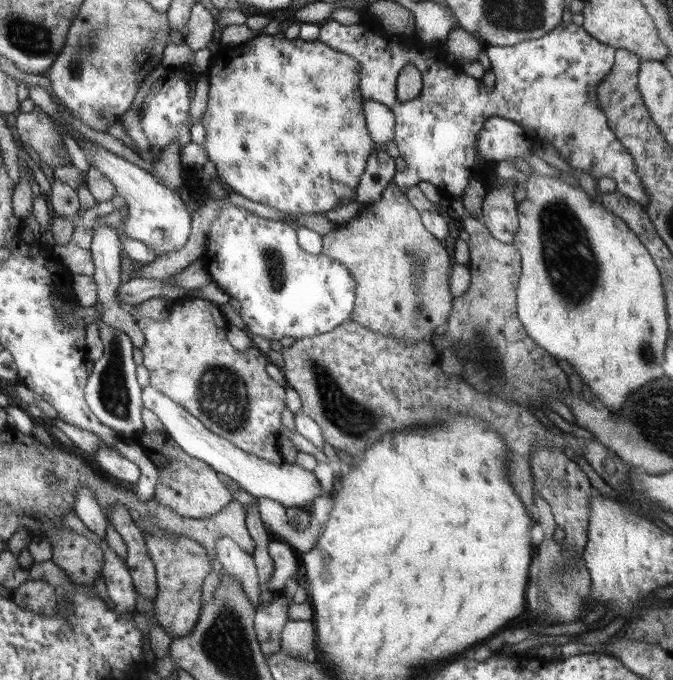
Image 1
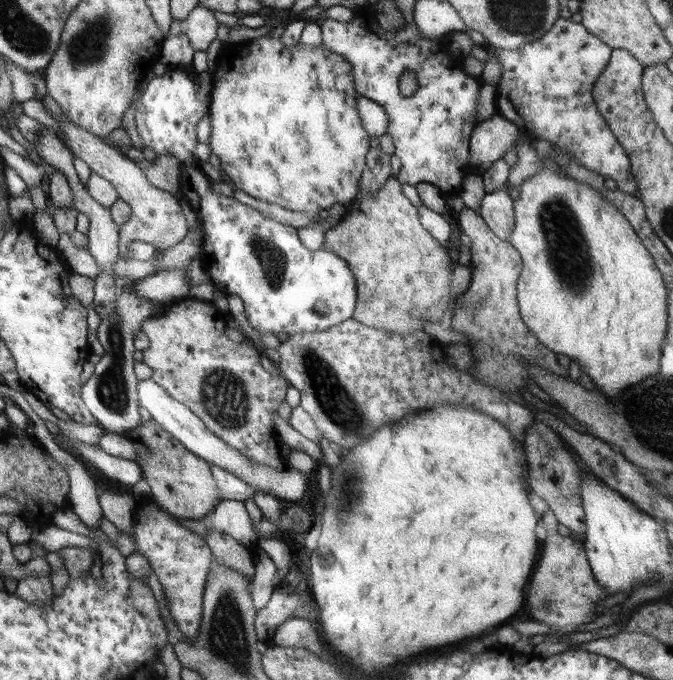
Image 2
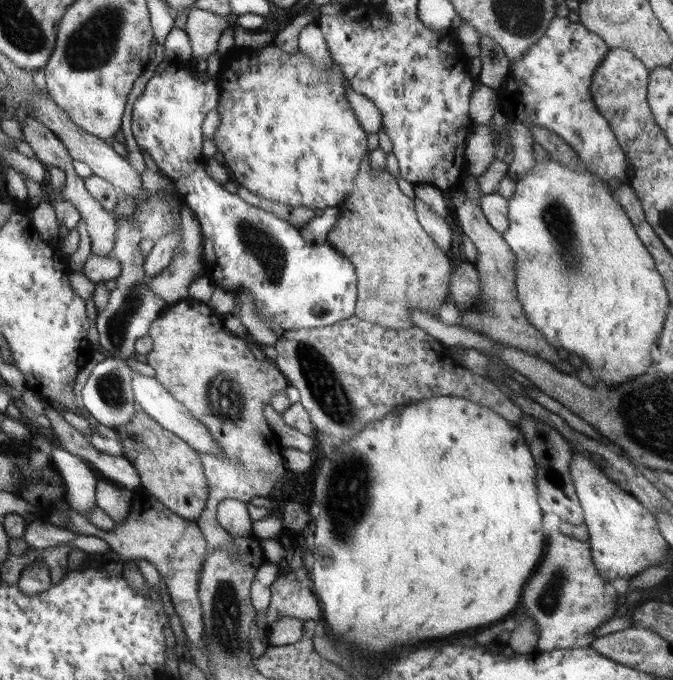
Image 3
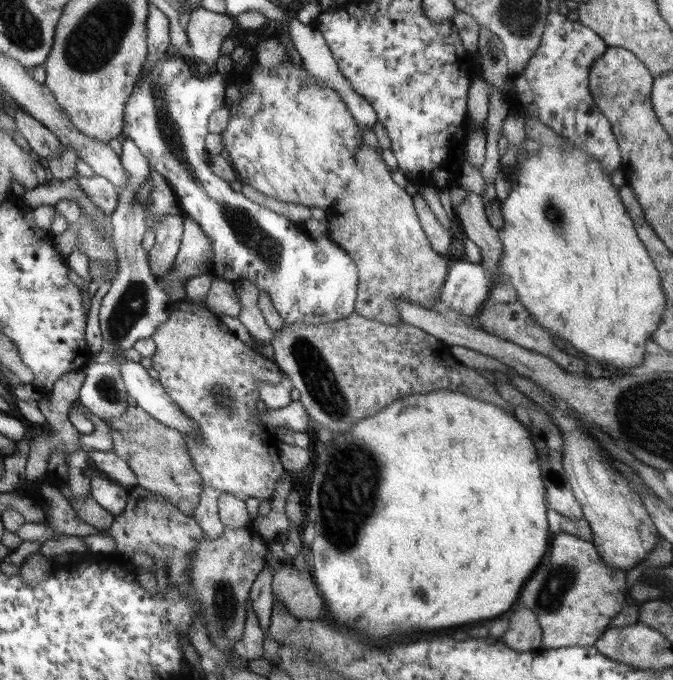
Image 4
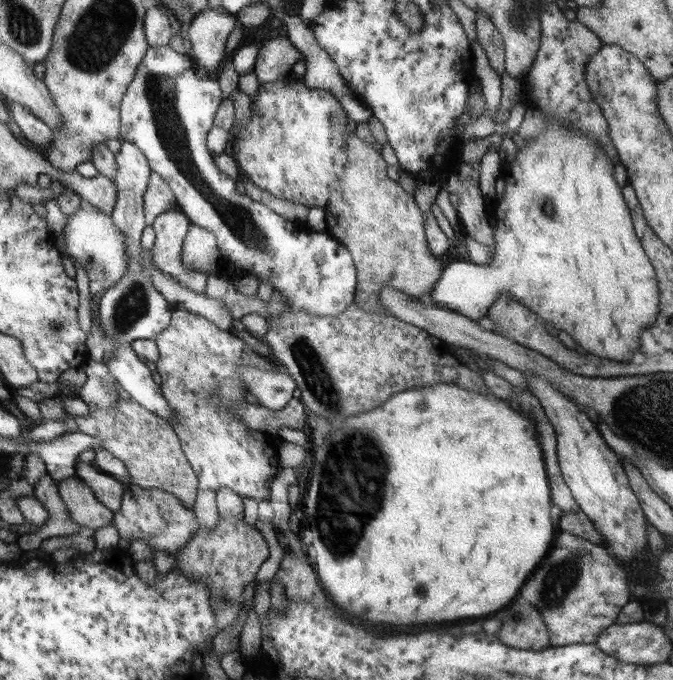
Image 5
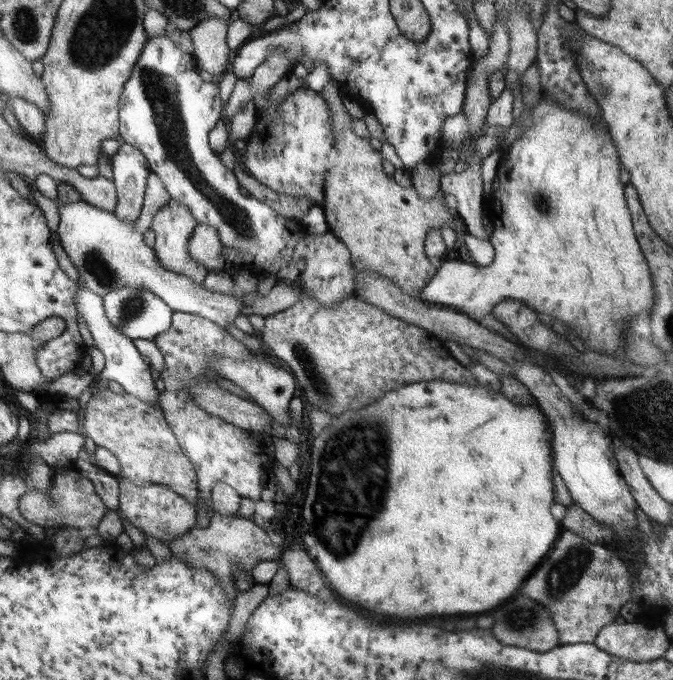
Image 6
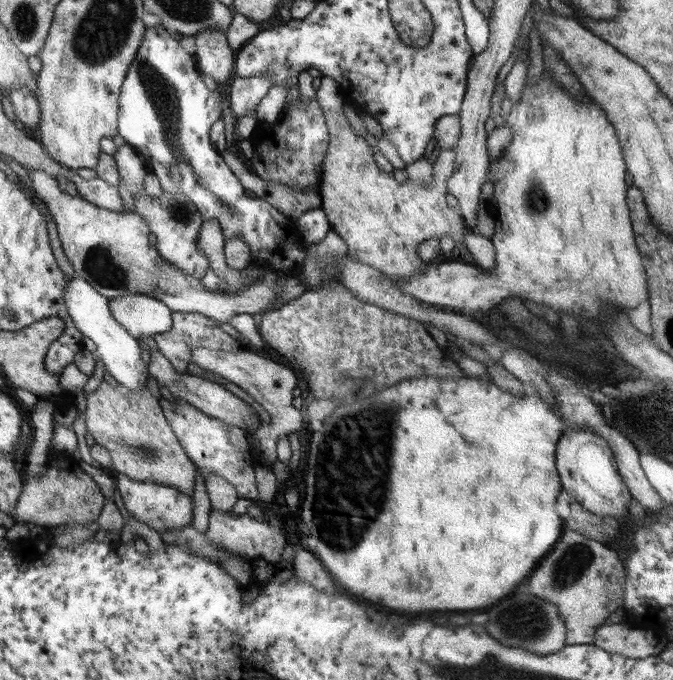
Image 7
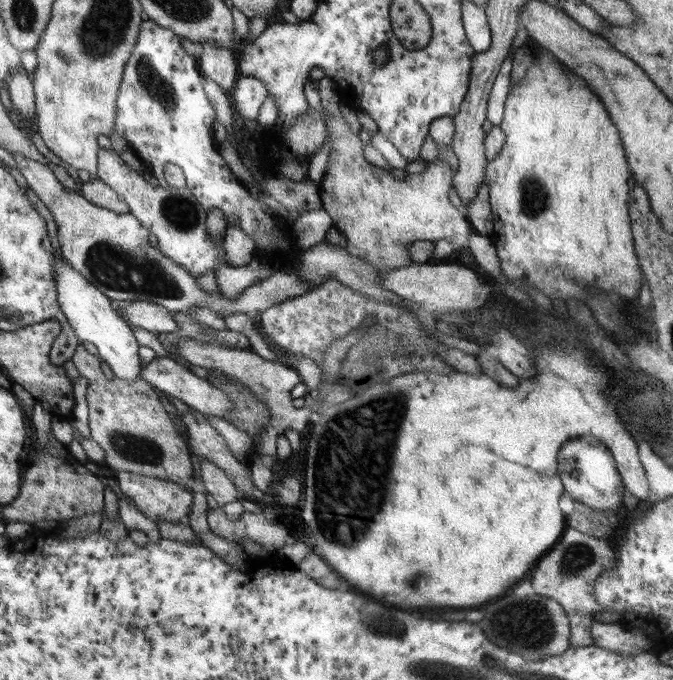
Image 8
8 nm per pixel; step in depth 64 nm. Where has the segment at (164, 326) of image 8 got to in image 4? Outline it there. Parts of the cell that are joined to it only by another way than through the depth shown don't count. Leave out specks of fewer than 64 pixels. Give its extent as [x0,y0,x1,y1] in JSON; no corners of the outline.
[99,140,175,352]

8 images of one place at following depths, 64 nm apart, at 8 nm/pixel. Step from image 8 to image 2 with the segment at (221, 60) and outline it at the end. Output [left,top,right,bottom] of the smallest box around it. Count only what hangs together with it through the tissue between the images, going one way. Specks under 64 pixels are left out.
[181,6,219,52]

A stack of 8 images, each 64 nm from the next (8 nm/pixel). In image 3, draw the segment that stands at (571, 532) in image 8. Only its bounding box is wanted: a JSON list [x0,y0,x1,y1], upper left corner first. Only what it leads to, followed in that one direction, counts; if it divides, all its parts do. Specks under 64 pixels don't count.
[521,532,619,652]

